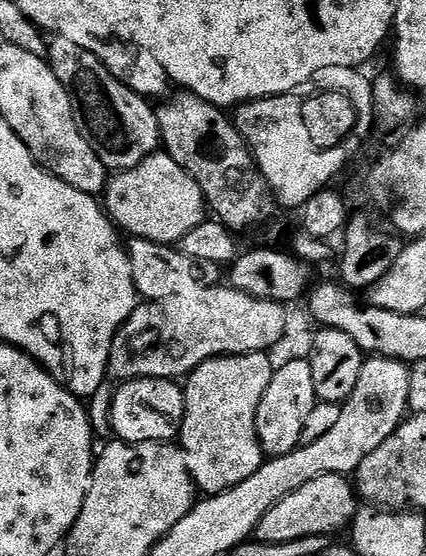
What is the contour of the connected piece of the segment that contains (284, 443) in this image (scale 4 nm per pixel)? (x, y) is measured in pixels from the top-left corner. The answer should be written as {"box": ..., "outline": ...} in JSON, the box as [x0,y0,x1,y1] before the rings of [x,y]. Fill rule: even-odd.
{"box":[259,360,318,458],"outline":[[[289,360],[278,367],[273,374],[273,381],[261,403],[259,431],[261,447],[266,457],[272,458],[291,454],[291,450],[301,447],[303,426],[307,426],[307,418],[318,403],[315,394],[315,382],[311,374],[309,360]]]}

